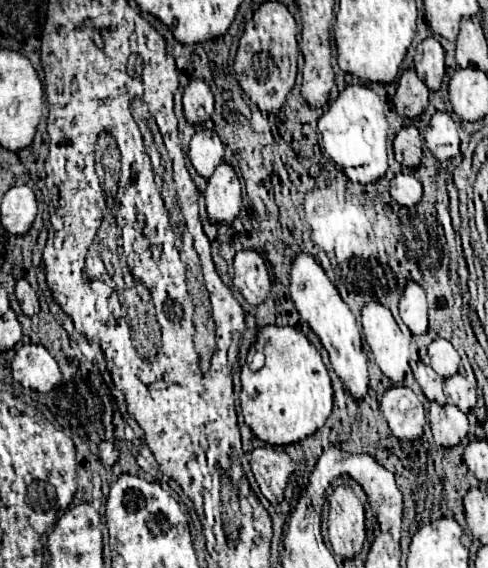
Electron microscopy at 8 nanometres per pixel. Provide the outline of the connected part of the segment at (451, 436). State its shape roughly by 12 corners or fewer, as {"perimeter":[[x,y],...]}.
{"perimeter":[[449,403],[429,407],[435,443],[457,445],[469,433],[467,415]]}

